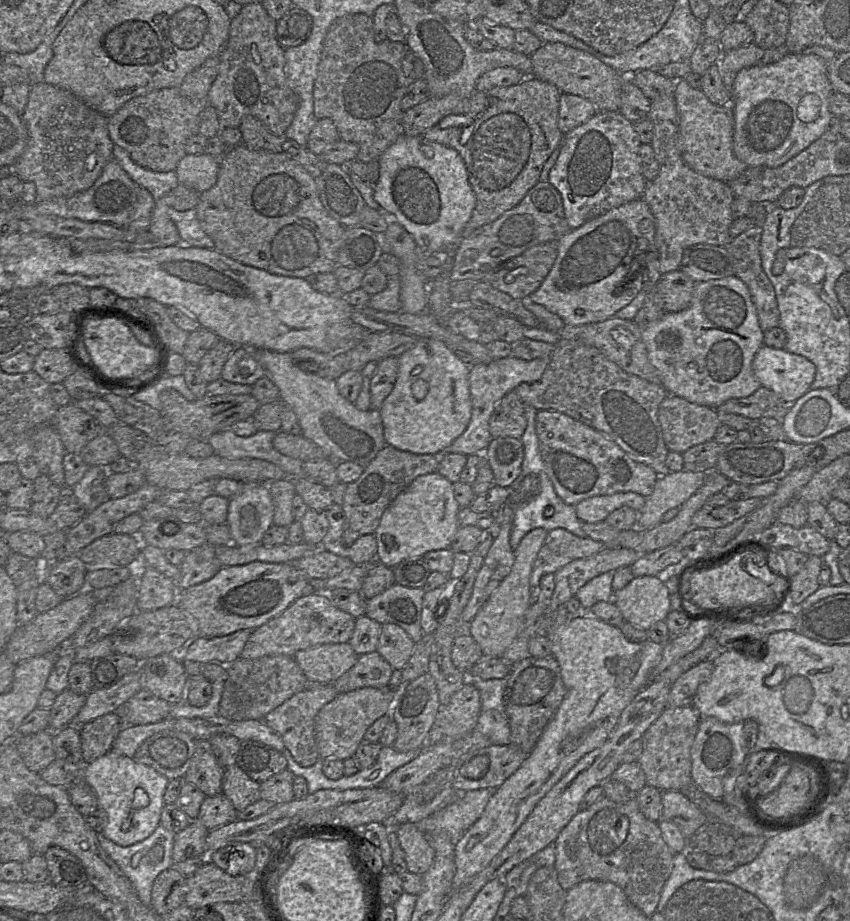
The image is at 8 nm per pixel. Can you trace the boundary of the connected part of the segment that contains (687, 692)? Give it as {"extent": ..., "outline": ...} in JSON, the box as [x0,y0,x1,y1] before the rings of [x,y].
{"extent":[667,658,713,707],"outline":[[[709,658],[683,673],[671,687],[667,707],[692,705],[698,687],[710,678],[713,669],[712,658]]]}

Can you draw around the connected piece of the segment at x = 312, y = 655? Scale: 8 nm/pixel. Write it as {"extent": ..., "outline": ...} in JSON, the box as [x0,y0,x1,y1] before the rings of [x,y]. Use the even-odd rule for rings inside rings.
{"extent":[293,643,358,684],"outline":[[[339,643],[300,650],[293,659],[309,681],[331,684],[351,669],[358,657],[349,643]]]}

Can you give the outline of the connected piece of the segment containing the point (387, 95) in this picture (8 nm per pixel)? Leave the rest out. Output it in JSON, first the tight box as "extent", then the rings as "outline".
{"extent":[313,13,414,164],"outline":[[[362,13],[337,18],[327,31],[314,82],[313,112],[318,120],[329,118],[334,122],[340,140],[358,145],[359,152],[355,160],[366,164],[377,160],[401,134],[403,116],[401,100],[414,81],[405,75],[402,68],[407,50],[409,49],[405,42],[393,42],[388,39],[376,41],[372,16]]]}

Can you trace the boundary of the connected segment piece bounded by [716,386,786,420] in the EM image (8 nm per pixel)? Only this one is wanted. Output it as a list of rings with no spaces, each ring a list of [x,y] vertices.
[[[760,386],[751,395],[730,399],[716,410],[718,413],[738,414],[753,420],[762,417],[774,417],[781,420],[786,413],[786,403],[773,391]]]

